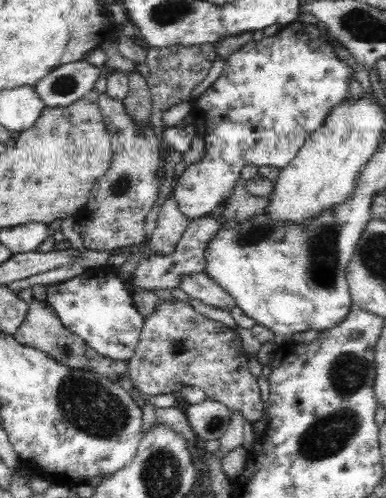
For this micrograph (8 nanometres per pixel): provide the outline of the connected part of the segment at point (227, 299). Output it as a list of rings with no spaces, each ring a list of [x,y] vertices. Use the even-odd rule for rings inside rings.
[[[205,271],[182,276],[178,287],[183,289],[188,297],[200,299],[205,305],[211,305],[217,309],[230,312],[238,306],[235,299],[220,285],[217,285]]]

